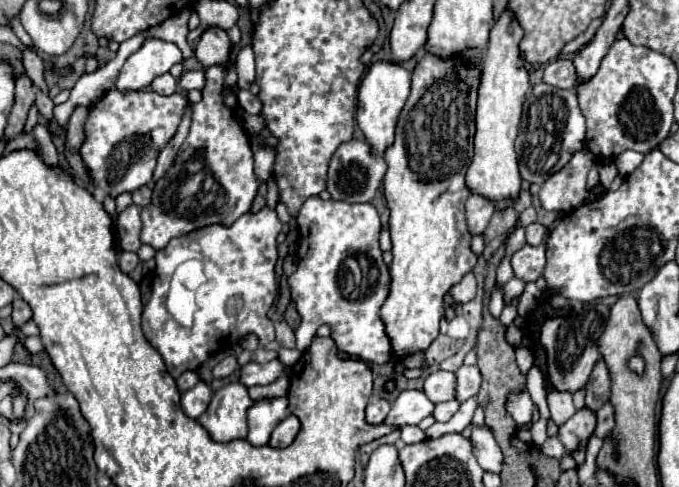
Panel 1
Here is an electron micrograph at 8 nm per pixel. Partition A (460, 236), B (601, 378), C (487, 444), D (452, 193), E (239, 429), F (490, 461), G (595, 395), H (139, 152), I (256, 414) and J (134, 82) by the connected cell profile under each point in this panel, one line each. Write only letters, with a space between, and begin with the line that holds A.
A D
B G
C F
E
H
I
J

